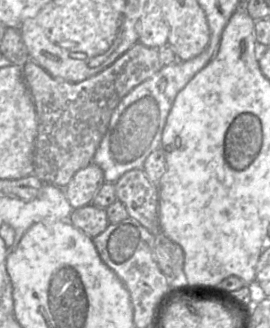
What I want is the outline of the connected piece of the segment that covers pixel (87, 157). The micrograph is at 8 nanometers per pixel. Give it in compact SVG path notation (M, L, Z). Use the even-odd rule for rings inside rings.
M139 42L106 69L81 82L67 82L57 79L35 61L28 60L22 67L22 71L37 115L33 174L44 184L65 188L78 170L92 163L94 154L108 129L111 115L121 99L134 87L155 75L162 67L163 64L160 61L157 48L147 47Z

